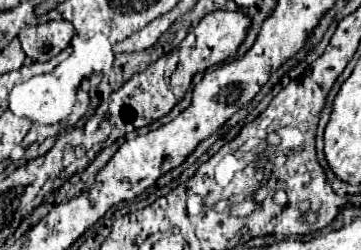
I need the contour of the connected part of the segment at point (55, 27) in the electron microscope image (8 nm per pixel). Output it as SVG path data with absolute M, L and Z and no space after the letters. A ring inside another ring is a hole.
M47 21L41 25L23 27L19 33L19 41L29 59L49 61L69 45L73 35L75 35L75 27L71 23Z

